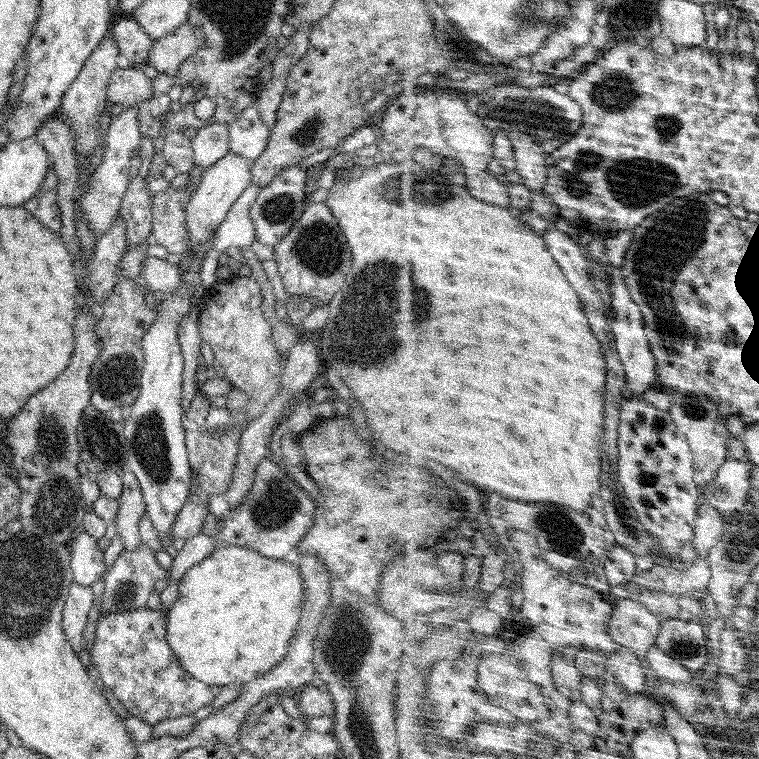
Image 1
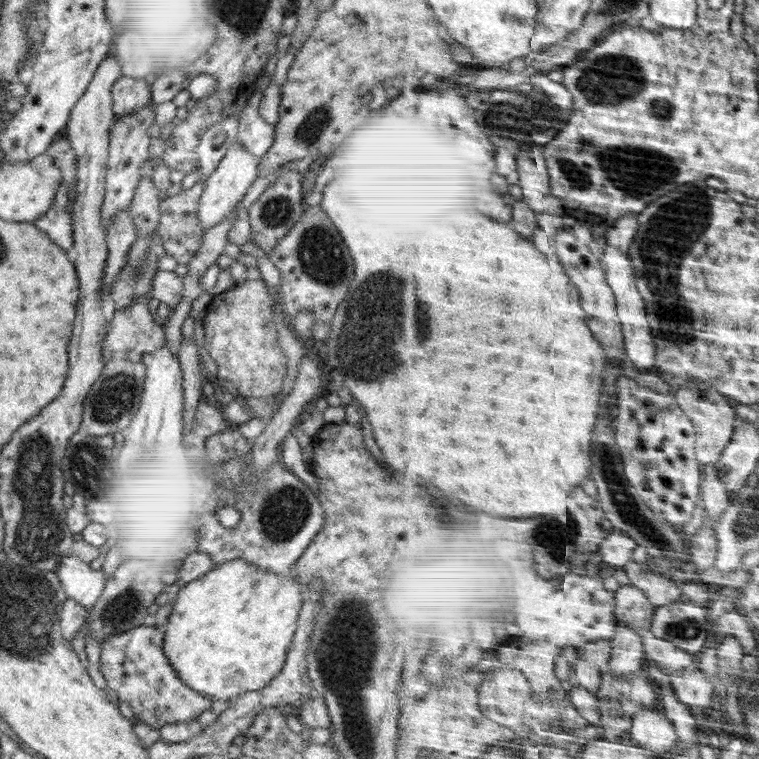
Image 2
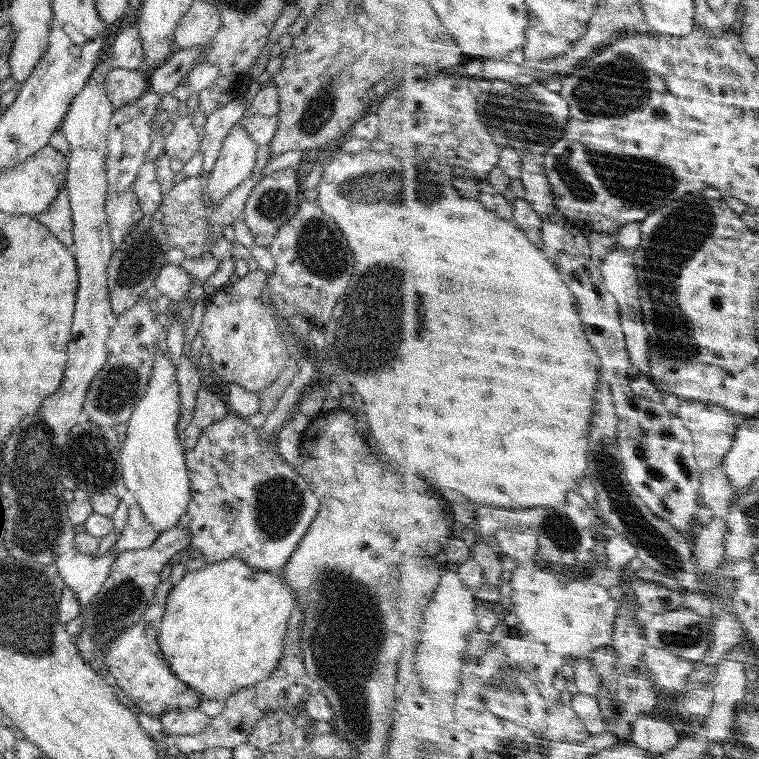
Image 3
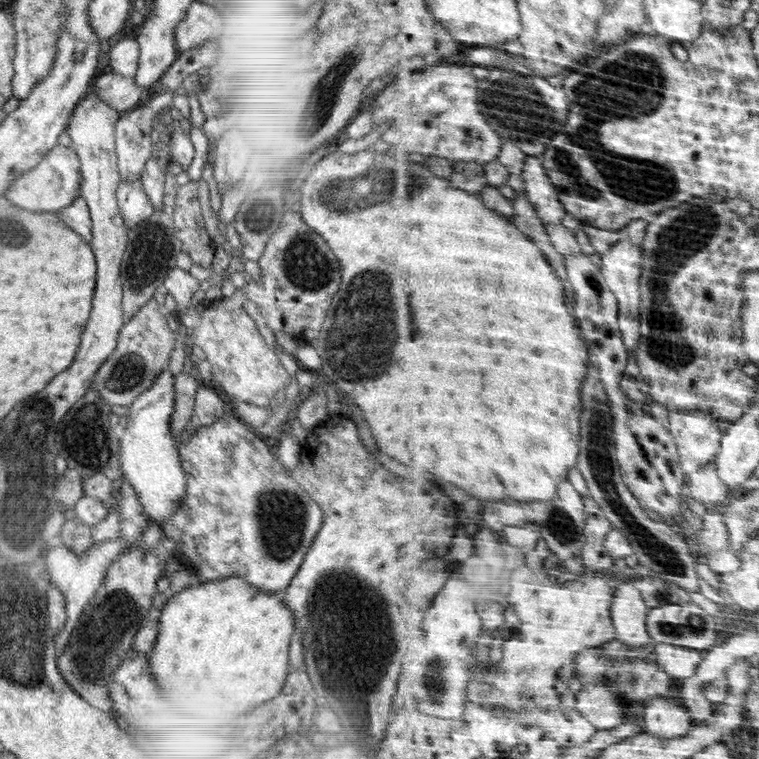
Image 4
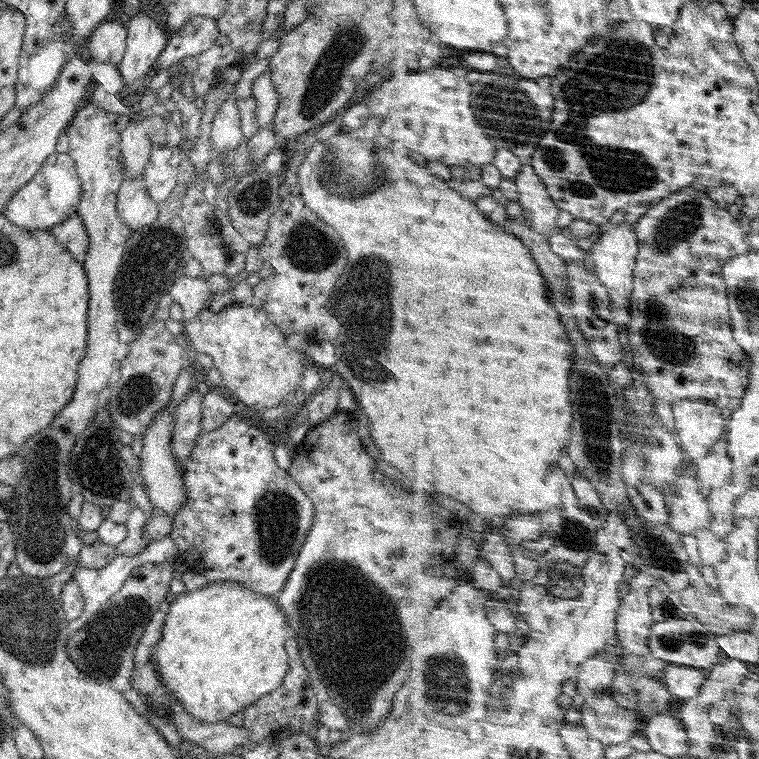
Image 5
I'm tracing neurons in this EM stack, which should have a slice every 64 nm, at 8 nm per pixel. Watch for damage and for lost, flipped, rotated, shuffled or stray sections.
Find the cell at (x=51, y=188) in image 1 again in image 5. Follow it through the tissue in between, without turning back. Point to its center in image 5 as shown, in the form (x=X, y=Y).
(x=71, y=233)

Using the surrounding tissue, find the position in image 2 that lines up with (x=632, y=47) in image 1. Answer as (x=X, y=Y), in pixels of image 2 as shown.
(x=625, y=32)

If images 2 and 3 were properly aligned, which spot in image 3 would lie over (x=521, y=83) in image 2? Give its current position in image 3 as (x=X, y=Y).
(x=521, y=74)

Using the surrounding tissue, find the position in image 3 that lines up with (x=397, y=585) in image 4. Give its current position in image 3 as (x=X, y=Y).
(x=391, y=578)

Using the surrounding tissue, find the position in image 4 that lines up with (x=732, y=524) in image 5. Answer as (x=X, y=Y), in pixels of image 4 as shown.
(x=732, y=532)

